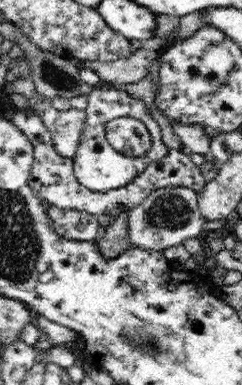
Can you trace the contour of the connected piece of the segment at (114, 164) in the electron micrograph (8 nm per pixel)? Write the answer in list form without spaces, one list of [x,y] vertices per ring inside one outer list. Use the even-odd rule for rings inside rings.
[[[116,88],[94,90],[92,93],[87,94],[85,111],[86,120],[83,121],[82,132],[79,133],[78,148],[75,149],[73,173],[77,181],[92,192],[106,192],[114,188],[125,187],[126,184],[132,182],[142,172],[145,172],[150,164],[158,164],[169,155],[169,149],[161,139],[158,123],[151,116],[148,116],[148,110],[140,100],[132,100],[126,92],[116,90]],[[122,116],[141,119],[147,126],[152,146],[146,152],[146,156],[140,156],[140,158],[125,156],[118,153],[108,142],[106,138],[106,122],[110,122],[114,118],[122,118]]]

